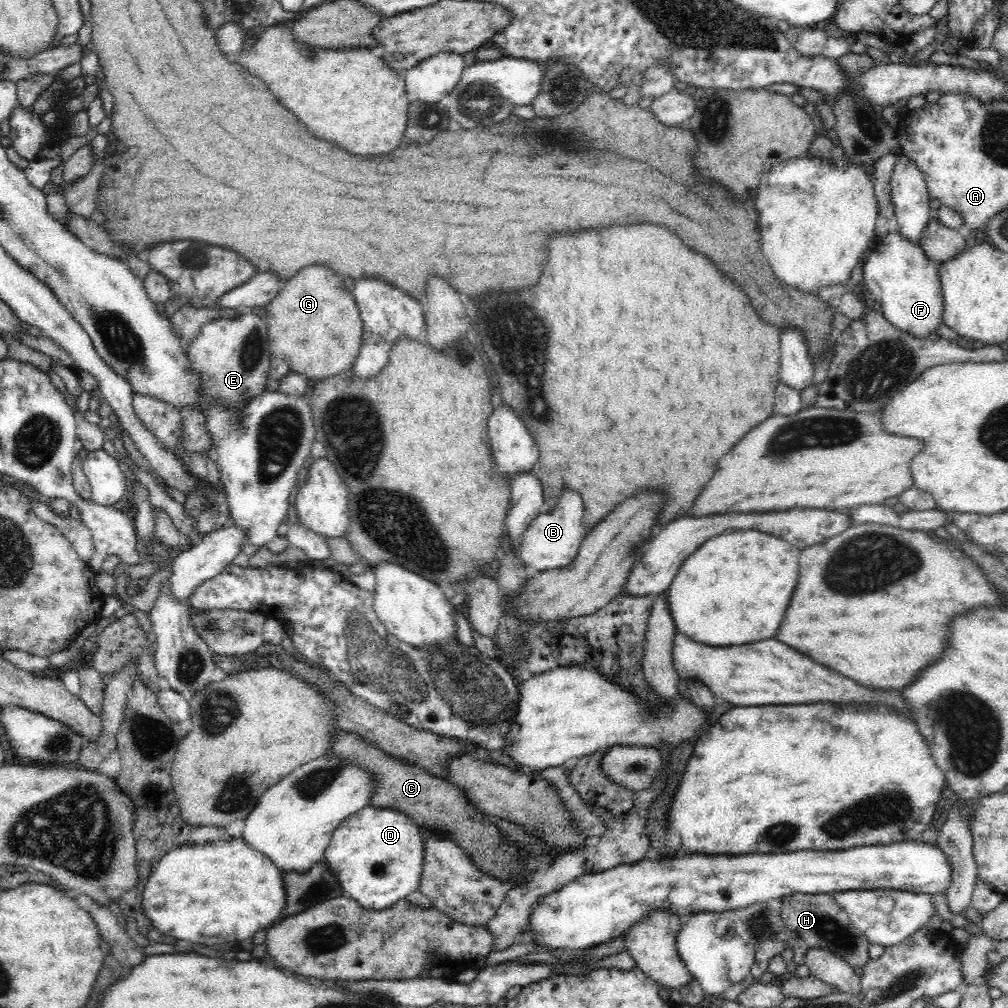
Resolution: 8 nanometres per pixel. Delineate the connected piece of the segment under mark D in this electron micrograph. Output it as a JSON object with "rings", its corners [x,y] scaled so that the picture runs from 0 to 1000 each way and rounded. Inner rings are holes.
{"rings":[[[365,799],[344,810],[331,823],[320,851],[328,866],[334,871],[342,890],[353,893],[362,902],[381,903],[408,885],[416,883],[420,864],[419,821],[407,811],[387,802]]]}

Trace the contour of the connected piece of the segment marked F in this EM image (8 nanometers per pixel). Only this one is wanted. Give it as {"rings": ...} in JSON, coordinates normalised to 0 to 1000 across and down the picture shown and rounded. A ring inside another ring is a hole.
{"rings":[[[891,229],[871,232],[868,245],[861,248],[856,262],[856,282],[867,298],[873,301],[873,309],[887,324],[905,330],[907,334],[920,334],[936,320],[937,297],[931,262],[923,261],[915,245],[901,239]]]}

